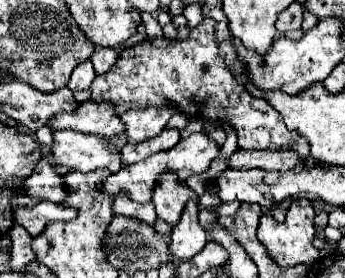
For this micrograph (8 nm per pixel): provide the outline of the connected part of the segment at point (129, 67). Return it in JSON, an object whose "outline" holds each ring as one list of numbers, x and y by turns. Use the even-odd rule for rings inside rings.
{"outline":[[208,17,190,31,186,41,156,37,126,49,108,73,96,77,90,89,94,101,112,101,116,113,174,105,196,121,218,119,220,123,230,123,238,133,240,149,284,151,298,139,298,133,286,129,280,113,266,99,258,99,244,85,238,85,222,57,218,57,214,23]]}

